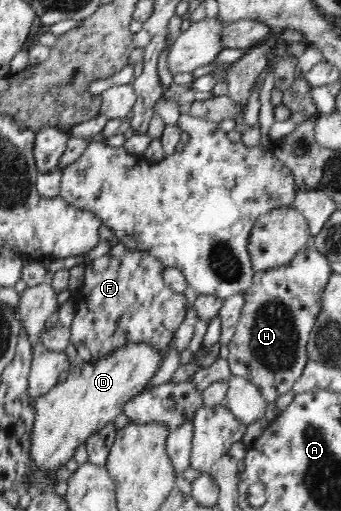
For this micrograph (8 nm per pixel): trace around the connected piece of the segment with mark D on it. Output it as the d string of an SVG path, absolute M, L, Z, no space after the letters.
M144 342L122 345L93 362L77 359L69 368L65 381L58 382L48 393L35 399L36 415L28 453L32 472L44 470L53 474L66 465L78 445L107 423L113 423L123 412L124 404L145 389L161 360L162 350Z

